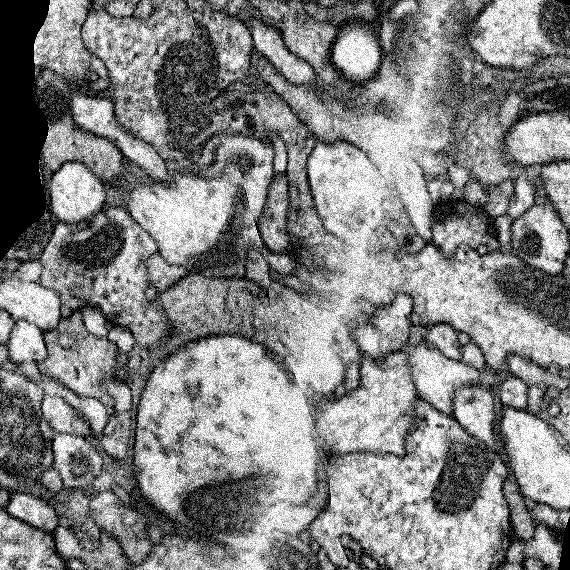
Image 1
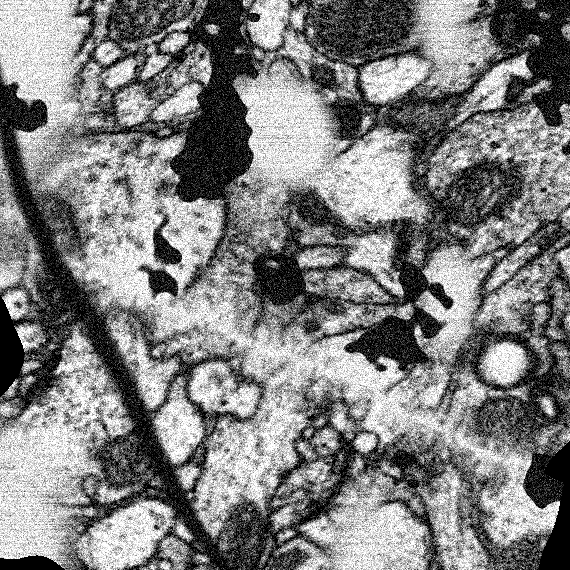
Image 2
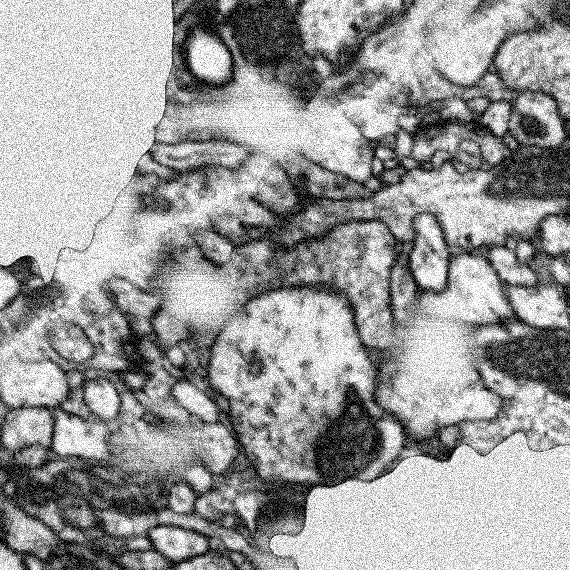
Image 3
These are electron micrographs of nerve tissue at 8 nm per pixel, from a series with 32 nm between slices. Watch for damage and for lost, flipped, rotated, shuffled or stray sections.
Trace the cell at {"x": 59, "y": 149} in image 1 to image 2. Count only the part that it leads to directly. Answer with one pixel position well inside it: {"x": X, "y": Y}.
{"x": 470, "y": 48}

